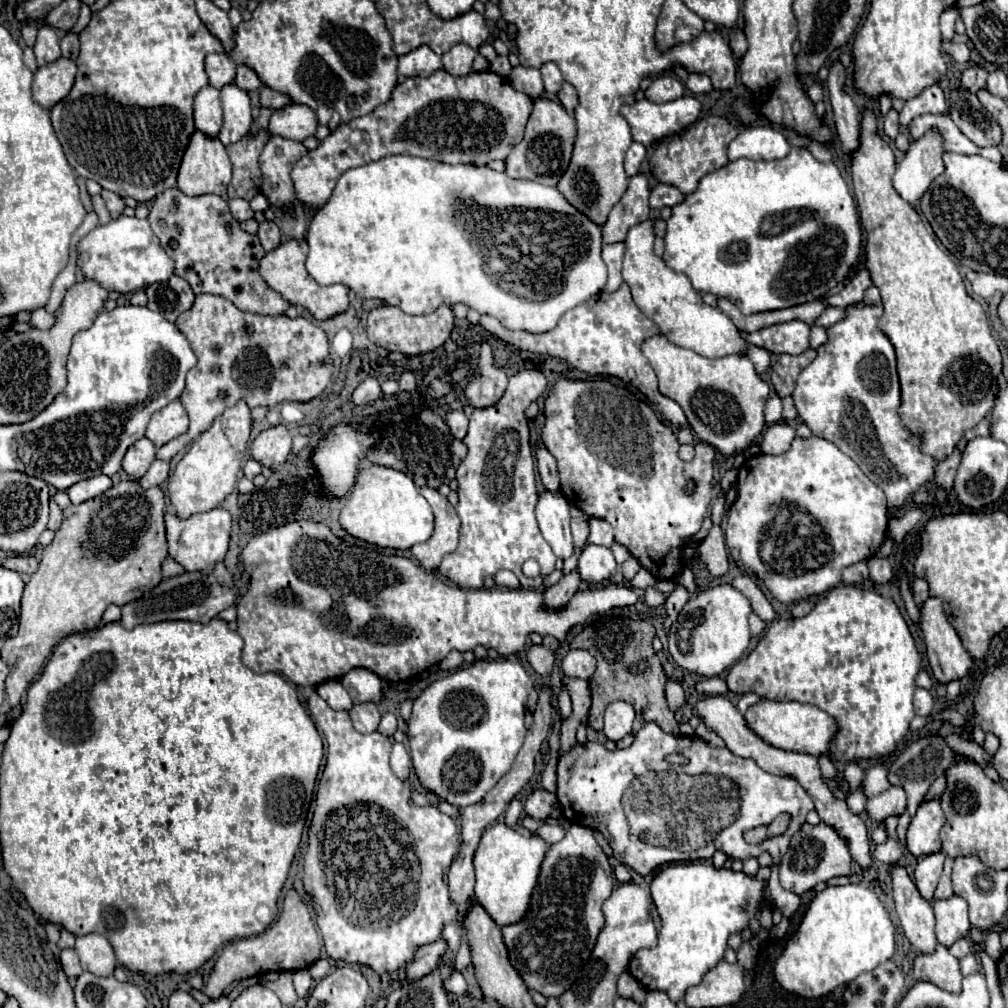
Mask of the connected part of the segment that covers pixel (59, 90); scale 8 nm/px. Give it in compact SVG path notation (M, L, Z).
M60 58L44 68L38 68L32 82L32 98L42 108L50 110L62 98L68 96L76 80L76 64L72 60Z

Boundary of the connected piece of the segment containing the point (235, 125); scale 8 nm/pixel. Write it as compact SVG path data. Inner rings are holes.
M228 84L220 90L222 110L224 110L224 124L218 134L220 142L224 146L242 140L248 134L250 122L252 122L252 108L250 98L244 90L240 90L236 84Z

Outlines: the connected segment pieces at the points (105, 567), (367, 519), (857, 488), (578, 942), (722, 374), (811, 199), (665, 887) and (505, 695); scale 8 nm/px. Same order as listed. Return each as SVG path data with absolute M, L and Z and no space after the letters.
M126 478L100 496L86 500L84 504L68 506L64 510L64 522L56 532L56 538L50 546L44 548L40 566L26 584L18 636L6 640L2 648L2 660L10 666L10 674L6 678L6 694L10 706L14 708L20 704L30 682L42 670L60 640L76 632L94 630L110 604L124 606L132 600L138 600L144 592L162 582L160 564L166 556L168 548L164 536L164 494L158 486L144 490L138 480Z
M368 464L358 472L354 490L344 496L340 524L354 538L382 548L408 550L432 536L434 514L430 504L424 500L416 484L406 474L392 468Z
M820 436L796 438L790 450L780 456L752 456L744 464L744 482L740 468L736 488L738 498L728 510L728 524L724 530L726 546L730 548L738 568L744 574L746 570L752 570L754 576L766 584L772 596L784 604L818 596L838 586L842 570L856 560L874 556L888 532L888 504L884 492L872 484L850 456Z
M572 824L566 832L566 836L552 844L548 850L548 856L544 858L540 880L536 886L536 892L532 894L530 900L530 910L528 916L520 924L510 924L502 928L506 948L510 952L512 966L520 972L528 988L544 994L546 998L550 996L562 996L578 978L580 970L588 962L592 948L596 944L598 932L604 926L604 914L602 914L602 904L608 900L614 888L614 874L612 866L608 862L608 856L602 852L598 846L592 828Z
M654 334L642 342L642 354L650 362L652 370L658 376L660 392L680 404L688 424L702 442L712 444L722 454L734 454L748 448L754 438L764 430L764 404L768 400L768 384L754 372L754 364L746 356L724 356L724 358L704 358L692 350L680 348L666 340L664 334Z
M792 148L790 154L782 160L758 160L756 162L756 160L748 160L748 158L738 158L734 162L728 162L726 166L706 174L700 180L698 188L692 194L688 194L682 204L672 208L672 216L668 220L668 230L666 230L664 242L666 242L666 252L662 258L672 270L686 274L698 292L710 292L716 298L728 298L732 304L736 304L736 308L742 314L748 316L748 314L780 310L780 308L790 308L790 306L798 306L804 302L820 300L830 288L844 282L850 266L854 264L854 260L860 254L862 232L860 232L860 222L858 222L854 198L850 196L850 190L840 174L840 170L836 168L836 164L818 162L806 148Z
M686 862L686 864L670 864L666 866L652 882L652 900L656 904L656 912L660 914L662 928L658 932L658 944L652 948L638 950L630 962L630 972L646 990L662 990L670 996L670 1000L678 1002L684 998L688 986L698 984L710 968L714 968L728 948L728 938L732 934L742 934L754 916L760 914L764 904L772 908L768 896L768 882L758 880L756 876L748 876L744 872L734 872L732 868L714 868L710 862Z
M504 658L476 660L434 680L414 700L408 720L408 746L420 784L458 808L480 802L512 768L524 742L526 698L532 688L526 670Z

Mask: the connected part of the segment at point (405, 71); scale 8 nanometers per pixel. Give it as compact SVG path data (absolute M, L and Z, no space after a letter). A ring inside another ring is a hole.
M420 46L404 56L398 56L398 74L402 76L430 76L440 68L440 56L436 56L428 46Z

